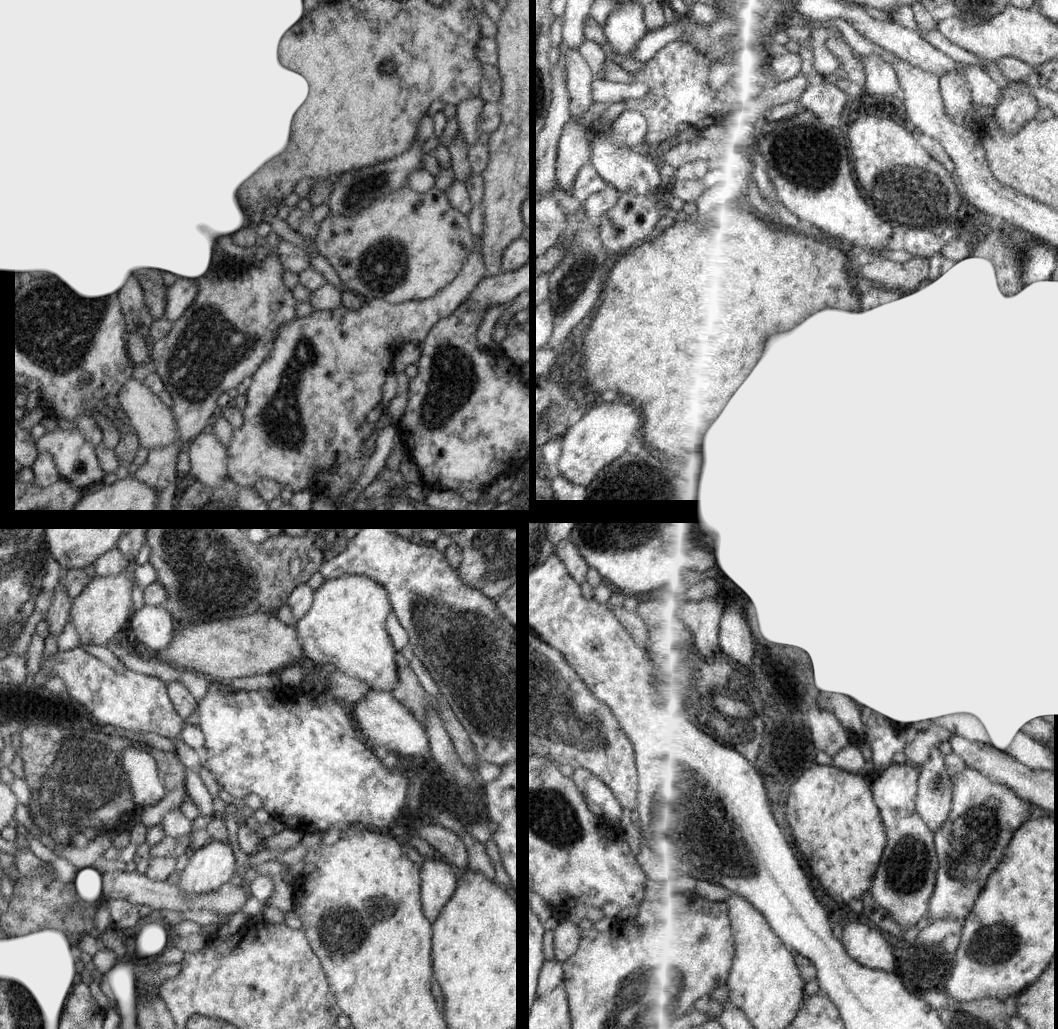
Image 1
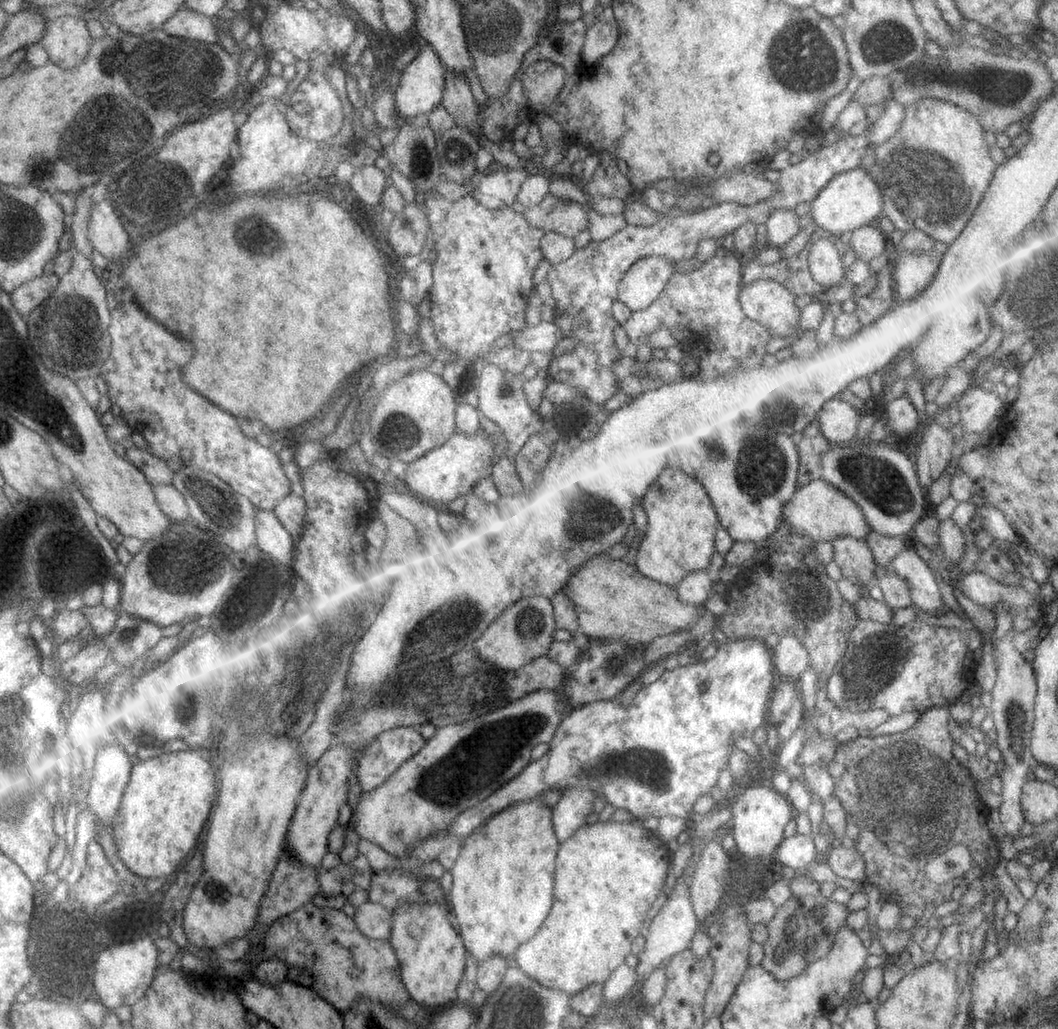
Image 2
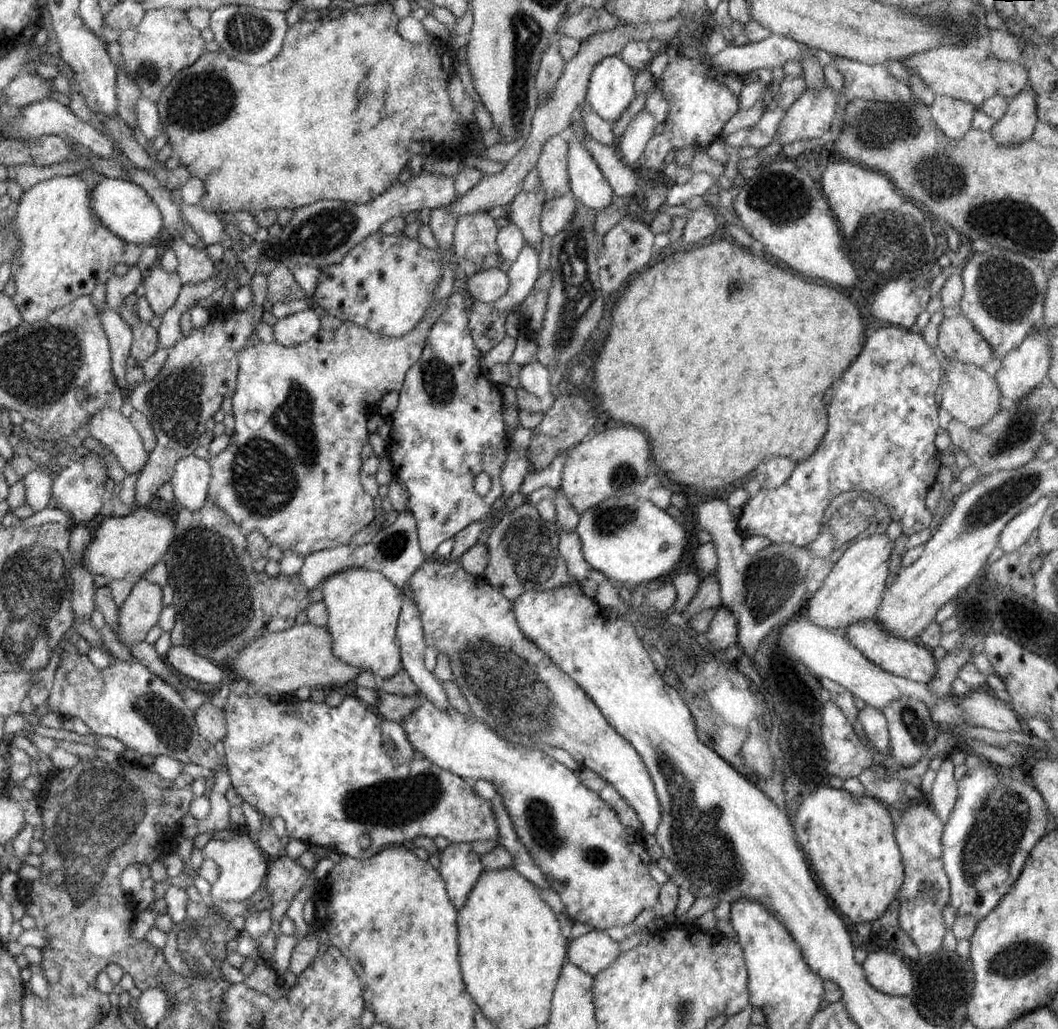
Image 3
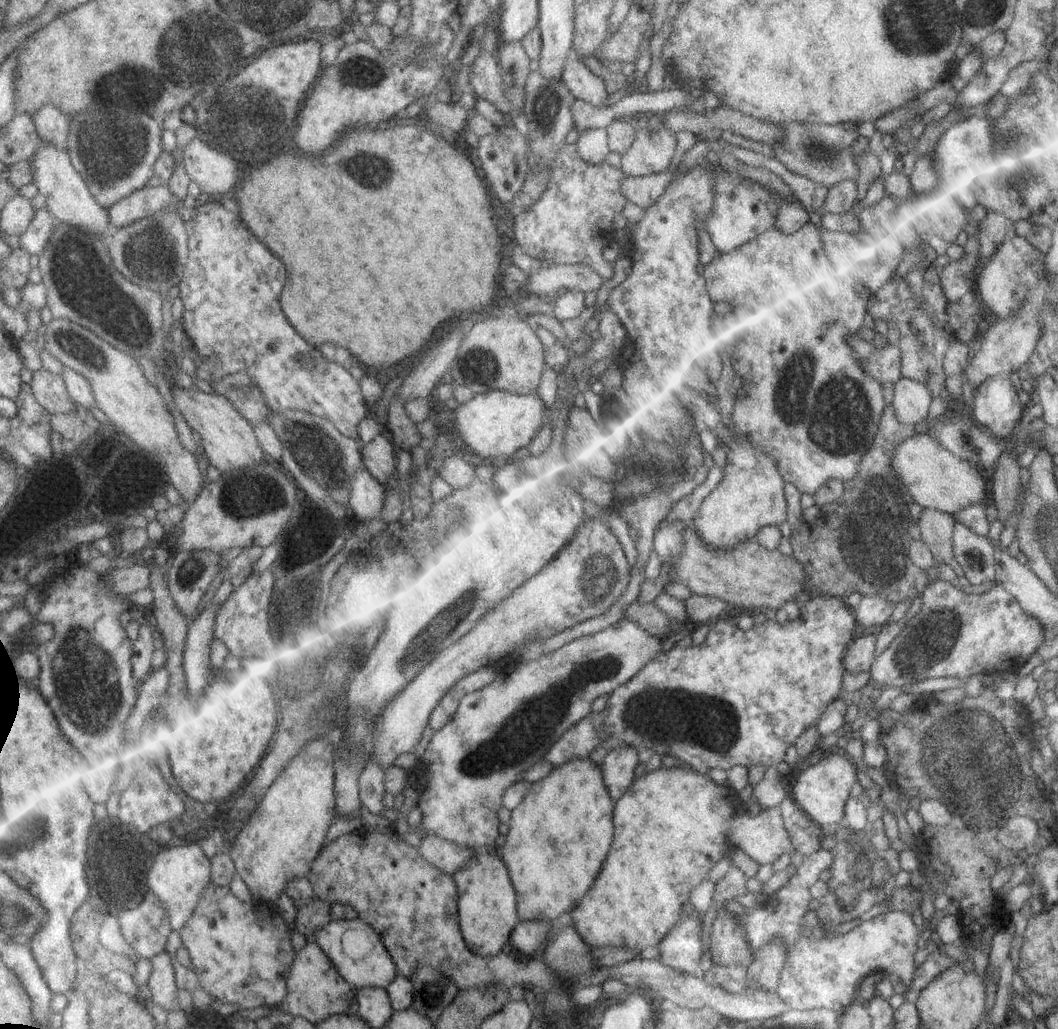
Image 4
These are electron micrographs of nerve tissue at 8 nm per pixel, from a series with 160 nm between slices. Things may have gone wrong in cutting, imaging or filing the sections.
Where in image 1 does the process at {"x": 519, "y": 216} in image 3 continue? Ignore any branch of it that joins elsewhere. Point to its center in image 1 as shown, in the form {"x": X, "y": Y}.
{"x": 543, "y": 228}

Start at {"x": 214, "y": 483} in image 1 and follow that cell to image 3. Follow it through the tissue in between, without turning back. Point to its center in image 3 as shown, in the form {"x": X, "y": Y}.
{"x": 192, "y": 483}

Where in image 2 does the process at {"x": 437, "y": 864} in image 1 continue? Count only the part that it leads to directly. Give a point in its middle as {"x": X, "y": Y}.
{"x": 569, "y": 812}

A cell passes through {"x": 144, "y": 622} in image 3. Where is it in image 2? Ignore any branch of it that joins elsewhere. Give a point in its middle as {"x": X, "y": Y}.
{"x": 852, "y": 556}

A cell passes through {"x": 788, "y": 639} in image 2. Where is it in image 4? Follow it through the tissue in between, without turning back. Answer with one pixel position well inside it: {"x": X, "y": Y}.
{"x": 872, "y": 613}

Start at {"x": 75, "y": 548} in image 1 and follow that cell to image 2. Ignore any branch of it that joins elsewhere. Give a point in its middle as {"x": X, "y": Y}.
{"x": 820, "y": 512}

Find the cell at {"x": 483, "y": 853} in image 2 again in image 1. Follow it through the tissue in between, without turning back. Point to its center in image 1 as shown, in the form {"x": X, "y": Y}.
{"x": 482, "y": 948}

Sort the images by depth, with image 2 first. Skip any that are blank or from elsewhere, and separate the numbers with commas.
2, 4, 3, 1

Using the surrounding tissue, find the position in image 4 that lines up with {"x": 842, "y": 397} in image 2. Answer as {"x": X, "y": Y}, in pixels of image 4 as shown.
{"x": 925, "y": 358}

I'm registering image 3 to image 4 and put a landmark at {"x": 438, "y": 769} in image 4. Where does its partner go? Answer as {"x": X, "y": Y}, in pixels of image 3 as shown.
{"x": 633, "y": 868}

